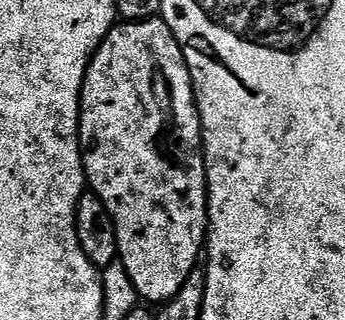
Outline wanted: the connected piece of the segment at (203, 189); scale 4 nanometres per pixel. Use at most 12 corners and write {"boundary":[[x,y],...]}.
{"boundary":[[162,17],[87,63],[86,181],[136,295],[205,246],[207,168]]}

